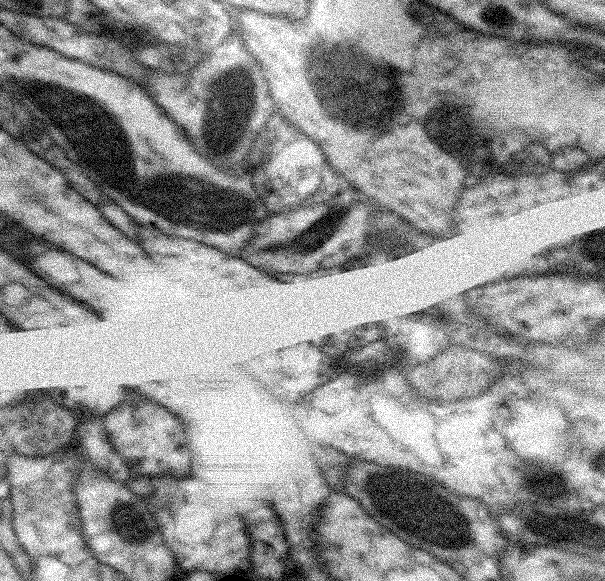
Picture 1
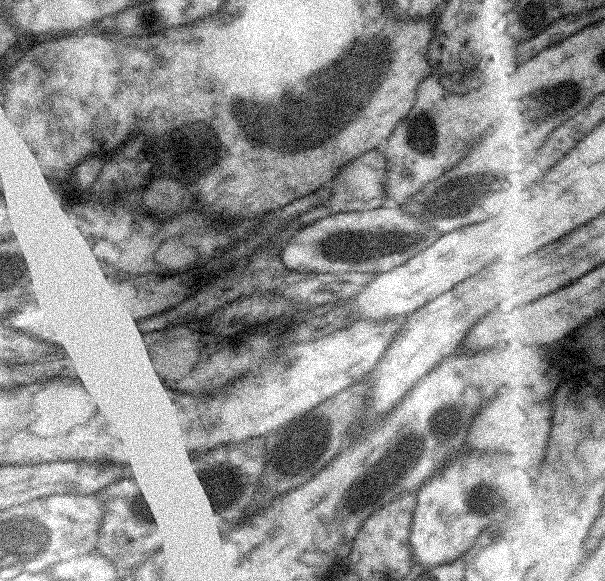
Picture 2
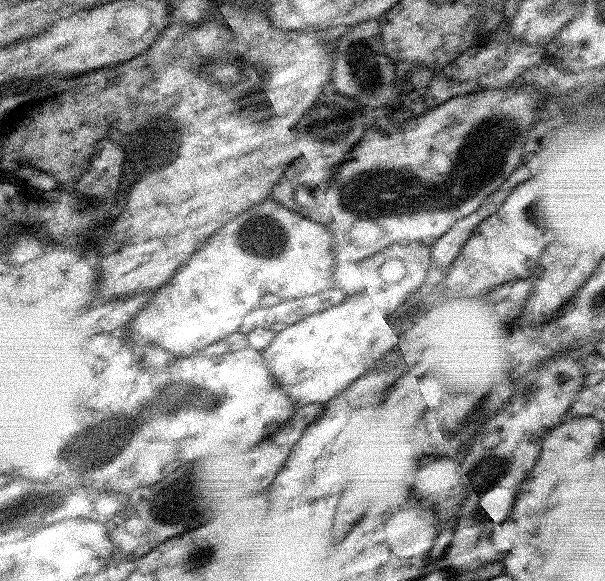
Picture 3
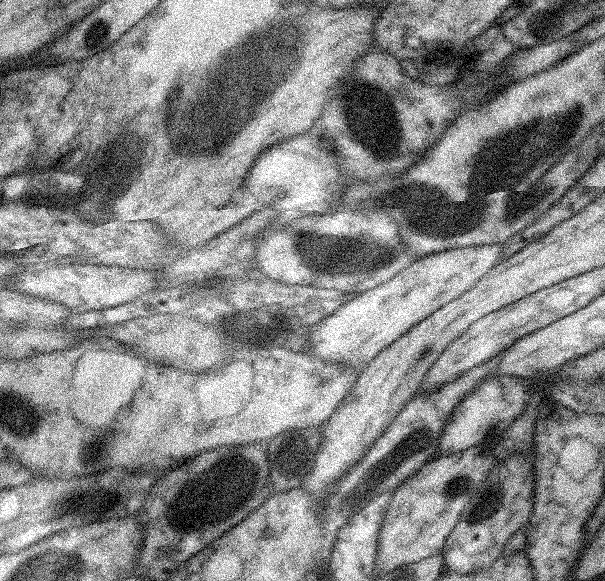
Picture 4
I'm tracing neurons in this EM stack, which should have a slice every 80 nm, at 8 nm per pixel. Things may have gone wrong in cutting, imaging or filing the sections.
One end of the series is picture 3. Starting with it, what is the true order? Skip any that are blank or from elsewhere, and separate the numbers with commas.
3, 1, 4, 2

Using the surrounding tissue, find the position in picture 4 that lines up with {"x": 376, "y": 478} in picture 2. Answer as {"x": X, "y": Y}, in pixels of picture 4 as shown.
{"x": 357, "y": 493}

